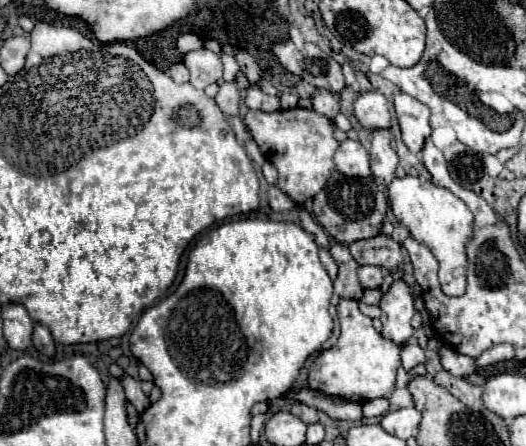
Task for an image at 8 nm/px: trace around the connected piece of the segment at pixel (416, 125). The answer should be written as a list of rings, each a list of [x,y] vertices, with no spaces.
[[[395,92],[393,104],[395,104],[395,112],[397,112],[405,146],[411,152],[419,152],[425,138],[429,138],[431,134],[429,108],[405,92]]]

